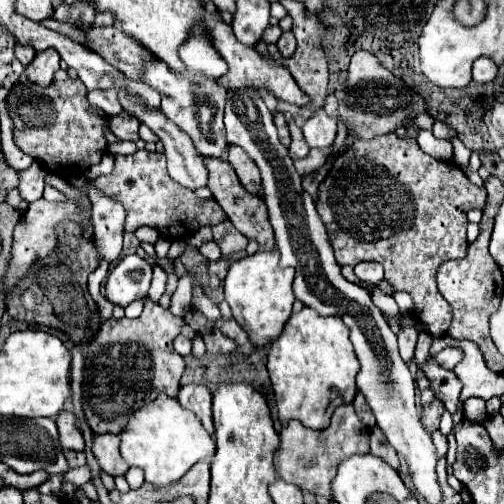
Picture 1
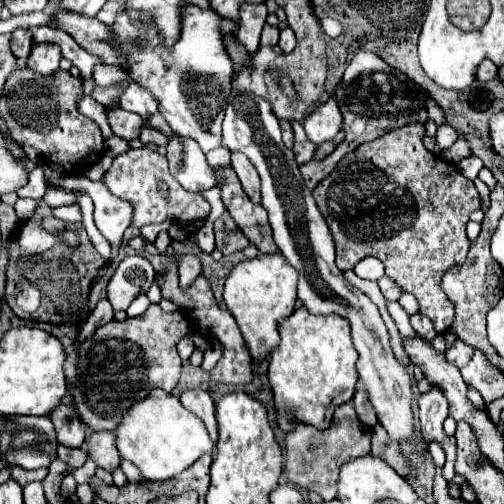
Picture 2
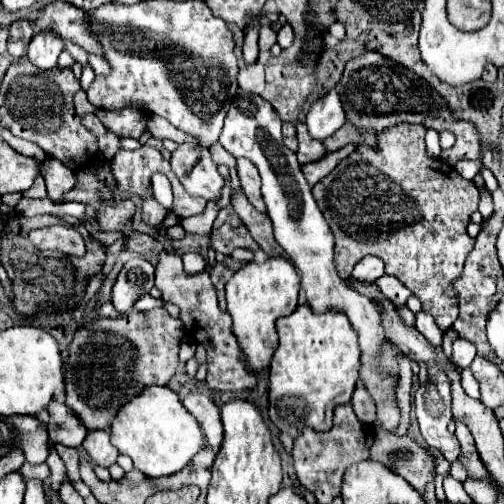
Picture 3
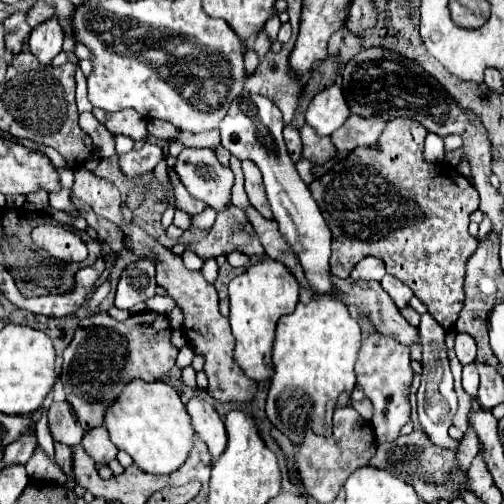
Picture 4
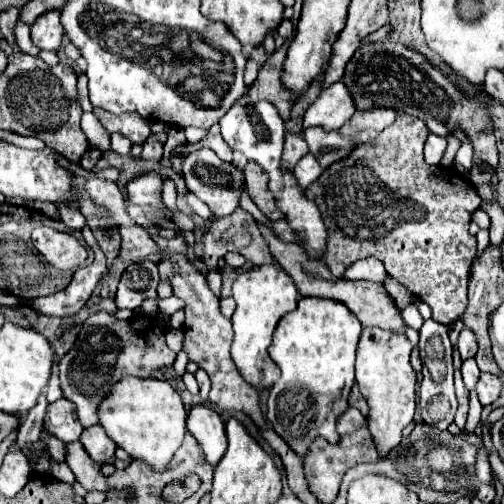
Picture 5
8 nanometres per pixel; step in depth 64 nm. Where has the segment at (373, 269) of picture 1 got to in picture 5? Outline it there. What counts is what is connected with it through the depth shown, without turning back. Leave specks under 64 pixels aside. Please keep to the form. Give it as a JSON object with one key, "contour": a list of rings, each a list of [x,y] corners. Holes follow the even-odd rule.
{"contour":[[[364,258],[360,262],[354,262],[344,274],[344,278],[348,278],[348,280],[370,280],[370,282],[378,282],[378,284],[382,284],[386,276],[388,274],[384,270],[384,264],[376,258]]]}

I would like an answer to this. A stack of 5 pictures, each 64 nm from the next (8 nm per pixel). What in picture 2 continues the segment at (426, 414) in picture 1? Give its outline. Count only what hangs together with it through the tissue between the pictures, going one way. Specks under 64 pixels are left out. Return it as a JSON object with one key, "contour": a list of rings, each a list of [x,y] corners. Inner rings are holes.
{"contour":[[[432,386],[432,390],[418,400],[420,406],[420,426],[422,426],[422,436],[432,442],[438,440],[446,452],[446,464],[444,464],[444,478],[448,482],[454,478],[454,458],[456,458],[456,440],[454,436],[446,436],[442,432],[442,422],[448,416],[448,402],[444,394]]]}

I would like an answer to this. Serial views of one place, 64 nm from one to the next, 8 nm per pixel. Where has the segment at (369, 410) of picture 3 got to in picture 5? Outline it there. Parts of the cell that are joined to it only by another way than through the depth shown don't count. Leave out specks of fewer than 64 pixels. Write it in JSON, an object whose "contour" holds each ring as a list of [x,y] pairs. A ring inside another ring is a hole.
{"contour":[[[354,384],[354,388],[352,388],[352,392],[350,392],[350,406],[358,408],[358,410],[360,410],[364,416],[368,414],[368,404],[366,404],[364,396],[360,394],[360,390],[356,388],[356,384]]]}

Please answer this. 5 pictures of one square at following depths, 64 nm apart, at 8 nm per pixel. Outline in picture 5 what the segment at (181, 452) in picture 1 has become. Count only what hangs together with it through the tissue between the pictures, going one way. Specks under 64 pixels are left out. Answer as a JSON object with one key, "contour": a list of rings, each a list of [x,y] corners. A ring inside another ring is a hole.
{"contour":[[[122,378],[102,400],[98,412],[100,424],[116,446],[126,450],[134,460],[142,460],[156,472],[168,470],[168,464],[188,434],[186,408],[180,394],[168,382],[156,378]]]}

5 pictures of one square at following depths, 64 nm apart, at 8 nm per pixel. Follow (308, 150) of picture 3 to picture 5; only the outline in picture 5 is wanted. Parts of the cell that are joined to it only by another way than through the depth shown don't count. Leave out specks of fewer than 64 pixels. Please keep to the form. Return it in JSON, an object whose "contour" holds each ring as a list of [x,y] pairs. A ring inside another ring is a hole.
{"contour":[[[306,128],[304,140],[308,142],[310,154],[320,162],[322,168],[346,158],[354,148],[352,140],[340,136],[338,132],[324,132],[322,128]]]}

